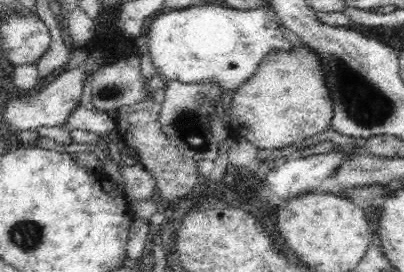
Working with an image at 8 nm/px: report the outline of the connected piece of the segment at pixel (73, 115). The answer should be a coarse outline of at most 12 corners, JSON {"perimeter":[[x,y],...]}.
{"perimeter":[[78,103],[59,126],[104,137],[115,126],[108,113]]}

